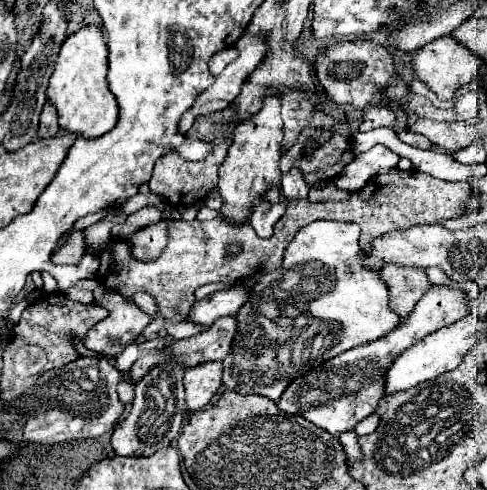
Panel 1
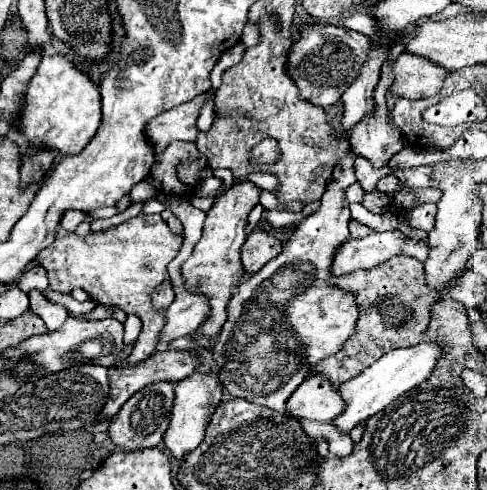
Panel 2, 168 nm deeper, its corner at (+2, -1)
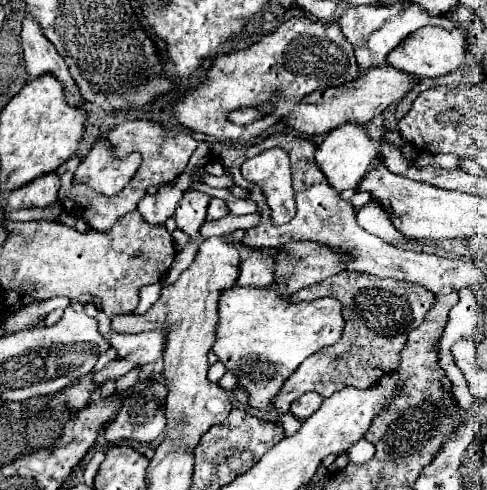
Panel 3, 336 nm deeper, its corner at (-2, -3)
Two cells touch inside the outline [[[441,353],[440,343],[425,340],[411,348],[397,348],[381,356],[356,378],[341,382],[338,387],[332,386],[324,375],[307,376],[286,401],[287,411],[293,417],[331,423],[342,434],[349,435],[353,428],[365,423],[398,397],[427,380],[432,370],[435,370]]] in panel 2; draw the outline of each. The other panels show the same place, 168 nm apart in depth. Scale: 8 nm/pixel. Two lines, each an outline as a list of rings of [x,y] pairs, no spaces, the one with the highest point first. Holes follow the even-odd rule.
[[[421,341],[411,348],[397,348],[387,352],[372,363],[368,368],[348,381],[341,382],[337,387],[340,398],[344,400],[344,411],[332,420],[332,425],[342,434],[350,434],[353,428],[365,423],[368,419],[384,410],[386,406],[395,402],[398,397],[407,394],[427,380],[432,370],[435,370],[442,353],[442,346],[437,342]]]
[[[320,374],[307,376],[286,401],[289,415],[324,424],[332,423],[344,407],[337,387]]]

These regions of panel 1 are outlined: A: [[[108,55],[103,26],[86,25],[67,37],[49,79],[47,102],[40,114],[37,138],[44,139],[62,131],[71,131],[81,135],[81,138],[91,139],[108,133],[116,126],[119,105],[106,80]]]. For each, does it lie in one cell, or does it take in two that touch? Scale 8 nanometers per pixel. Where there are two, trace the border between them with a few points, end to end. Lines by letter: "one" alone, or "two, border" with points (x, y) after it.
A: two, border (47, 100), (53, 104), (57, 111), (58, 123), (62, 130)

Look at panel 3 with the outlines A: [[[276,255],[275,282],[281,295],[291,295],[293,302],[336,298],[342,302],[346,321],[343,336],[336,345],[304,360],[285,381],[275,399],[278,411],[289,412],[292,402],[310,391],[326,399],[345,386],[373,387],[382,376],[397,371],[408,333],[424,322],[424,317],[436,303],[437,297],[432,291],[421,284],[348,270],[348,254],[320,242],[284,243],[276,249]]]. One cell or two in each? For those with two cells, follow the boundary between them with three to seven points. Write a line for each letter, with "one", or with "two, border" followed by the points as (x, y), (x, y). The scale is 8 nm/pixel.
A: two, border (347, 269), (317, 283), (302, 287), (290, 294)

